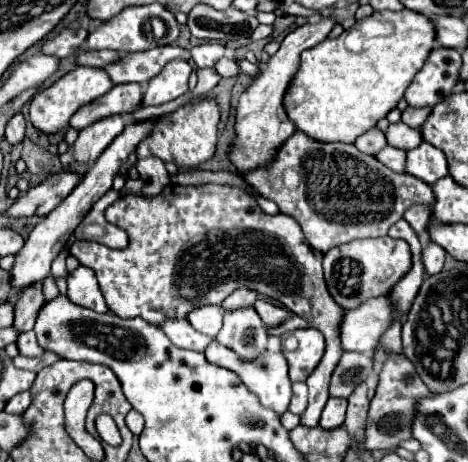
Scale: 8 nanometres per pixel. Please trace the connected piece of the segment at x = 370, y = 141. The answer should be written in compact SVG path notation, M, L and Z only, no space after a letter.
M370 128L366 134L362 134L362 136L354 142L354 146L356 146L360 152L376 154L376 152L380 152L382 148L386 148L388 142L386 142L384 132L380 132L378 128Z

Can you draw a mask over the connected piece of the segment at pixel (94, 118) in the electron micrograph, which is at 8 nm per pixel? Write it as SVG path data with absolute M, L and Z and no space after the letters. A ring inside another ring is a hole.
M116 84L108 94L82 106L70 118L70 126L82 130L108 116L124 116L126 120L130 120L132 114L140 108L142 98L144 98L144 88L140 84L120 84L120 86Z

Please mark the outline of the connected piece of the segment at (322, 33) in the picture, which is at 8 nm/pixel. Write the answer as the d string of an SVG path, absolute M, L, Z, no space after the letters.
M332 16L320 18L320 22L308 22L304 26L298 26L292 30L280 44L280 50L268 60L266 70L262 70L250 84L248 90L238 100L236 106L236 142L234 150L230 152L232 162L236 164L238 172L250 172L258 166L264 166L272 160L272 154L280 144L296 130L292 120L288 120L288 114L284 112L284 92L288 90L288 84L292 82L292 76L296 76L300 68L300 54L320 42L326 40L330 30L334 28L336 20Z

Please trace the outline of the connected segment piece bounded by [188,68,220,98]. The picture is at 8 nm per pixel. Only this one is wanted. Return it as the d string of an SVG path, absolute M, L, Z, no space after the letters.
M200 68L196 70L198 72L198 84L194 90L188 92L188 98L200 98L200 96L206 96L218 82L220 82L220 76L216 74L214 68Z

